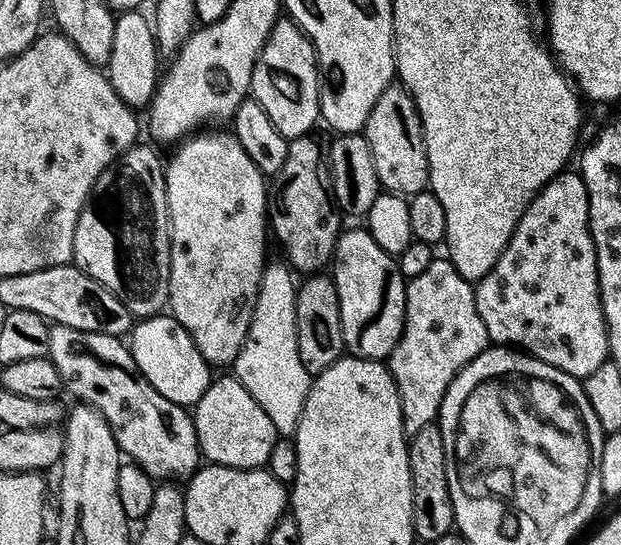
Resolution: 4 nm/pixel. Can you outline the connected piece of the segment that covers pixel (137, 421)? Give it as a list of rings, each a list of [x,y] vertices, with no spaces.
[[[58,323],[49,326],[48,336],[47,357],[60,374],[63,390],[69,391],[73,400],[88,403],[106,417],[121,452],[131,462],[157,481],[184,481],[196,474],[202,456],[189,408],[162,397],[150,381],[140,376],[123,338]]]

